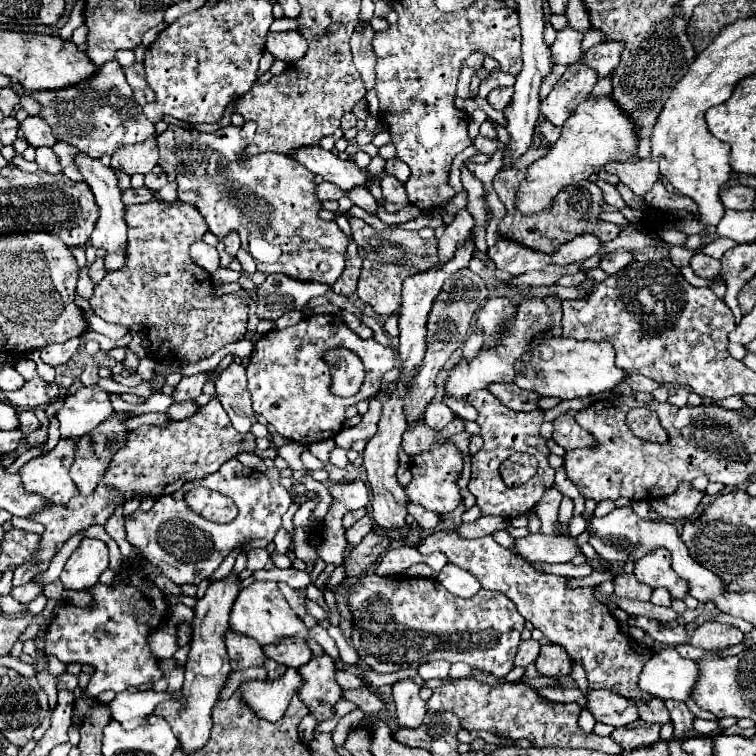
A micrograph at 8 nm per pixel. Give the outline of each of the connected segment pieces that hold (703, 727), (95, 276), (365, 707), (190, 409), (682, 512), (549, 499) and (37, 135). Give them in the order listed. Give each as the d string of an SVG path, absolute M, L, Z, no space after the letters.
M695 718L693 721L693 724L694 724L694 729L697 730L702 735L708 735L712 731L715 731L716 729L723 730L723 728L719 726L717 722L712 721L712 720Z
M97 258L97 260L91 264L91 268L89 268L89 278L91 278L91 282L93 282L93 284L99 284L99 280L103 280L105 274L107 274L107 270L105 270L105 264L103 264L103 258Z
M355 688L355 690L343 690L343 700L355 702L365 714L379 714L383 708L383 702L367 688Z
M181 402L181 404L171 404L167 410L167 416L171 420L185 420L189 416L193 416L197 412L197 404L195 402Z
M683 482L671 496L659 498L651 502L651 508L665 520L681 520L691 518L701 502L705 492L695 490L691 482Z
M549 488L535 506L535 514L541 518L541 534L553 534L553 524L557 522L557 510L563 494L557 488Z
M29 116L25 122L21 122L19 130L23 132L25 140L33 146L33 148L41 148L41 146L53 146L57 140L49 128L49 124L45 120L41 120L39 116Z

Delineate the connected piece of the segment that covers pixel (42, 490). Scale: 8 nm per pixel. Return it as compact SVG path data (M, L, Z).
M59 440L51 452L33 458L19 468L25 490L41 494L53 504L67 504L73 496L79 494L77 486L69 478L69 466L73 458L75 442Z

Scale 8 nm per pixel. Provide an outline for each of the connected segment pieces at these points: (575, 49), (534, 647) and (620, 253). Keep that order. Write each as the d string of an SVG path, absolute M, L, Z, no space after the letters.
M569 26L561 32L557 32L557 40L551 46L553 64L561 64L561 66L575 64L579 60L579 52L581 52L581 40L583 40L583 34Z
M525 640L519 646L517 658L515 658L515 666L529 666L537 660L539 654L539 642L537 640Z
M615 250L615 252L609 252L609 254L603 256L601 268L605 270L607 276L613 276L613 274L617 274L619 270L623 270L625 266L629 266L631 262L633 262L631 250Z

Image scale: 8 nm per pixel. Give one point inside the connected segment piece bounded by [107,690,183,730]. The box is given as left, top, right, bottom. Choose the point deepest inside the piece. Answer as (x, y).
(131, 707)

